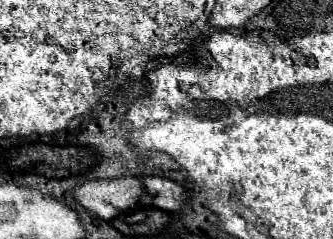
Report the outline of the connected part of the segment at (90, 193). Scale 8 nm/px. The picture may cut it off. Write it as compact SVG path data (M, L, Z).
M118 178L118 180L86 180L72 188L72 194L82 206L110 220L118 212L132 208L142 192L142 184L138 178Z

